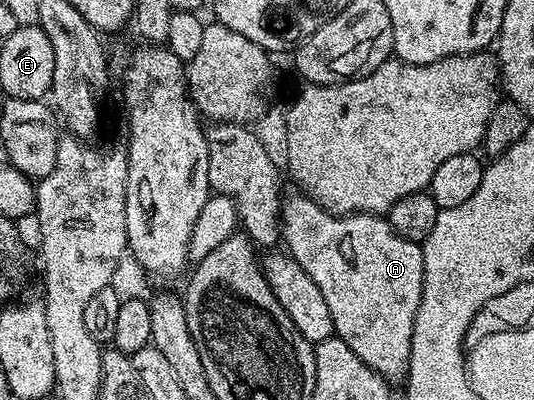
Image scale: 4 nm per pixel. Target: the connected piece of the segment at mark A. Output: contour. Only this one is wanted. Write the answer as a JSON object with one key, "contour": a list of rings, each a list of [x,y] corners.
{"contour":[[[293,191],[290,197],[288,194],[281,202],[281,235],[289,256],[301,264],[303,271],[315,279],[315,287],[323,291],[327,311],[331,311],[334,334],[347,343],[347,347],[351,347],[351,351],[359,355],[359,359],[363,359],[371,371],[384,377],[386,382],[404,382],[409,371],[411,335],[425,278],[421,245],[399,236],[384,216],[329,213],[300,191]]]}

